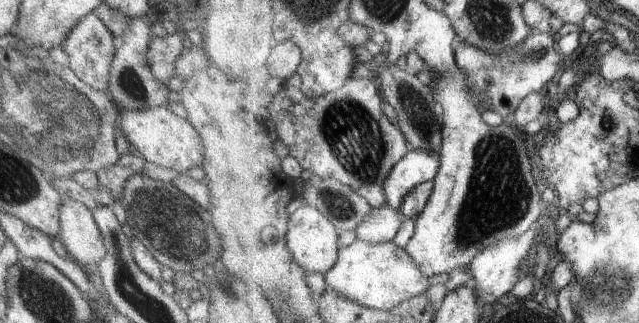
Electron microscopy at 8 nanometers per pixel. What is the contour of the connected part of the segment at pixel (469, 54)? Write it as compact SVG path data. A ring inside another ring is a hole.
M533 31L533 34L531 34L524 42L521 42L520 44L516 45L516 48L506 49L502 52L494 52L489 51L488 49L483 49L480 47L477 47L476 45L459 41L459 45L455 49L455 57L457 65L461 68L461 71L464 72L468 79L470 80L471 86L476 86L476 95L478 96L478 99L480 100L477 105L479 105L480 112L485 113L485 111L493 111L493 113L499 113L504 119L508 117L508 115L511 115L522 103L526 102L526 97L528 95L531 95L532 93L541 93L543 91L543 87L547 85L547 81L557 81L559 74L557 71L559 71L559 67L567 67L566 65L561 66L561 61L563 61L563 55L562 53L559 53L559 49L557 49L557 35L554 33L549 32L539 32L539 31Z

